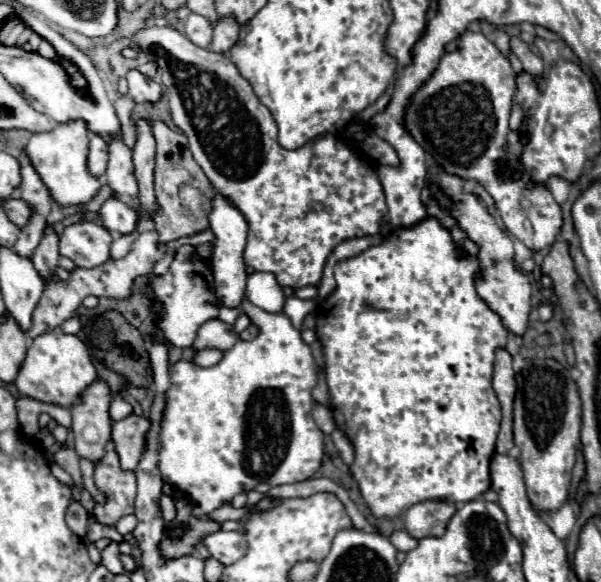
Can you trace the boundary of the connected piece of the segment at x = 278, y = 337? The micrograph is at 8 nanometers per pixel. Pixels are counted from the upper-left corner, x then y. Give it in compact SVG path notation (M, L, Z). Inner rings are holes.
M248 299L242 301L242 309L248 311L248 315L252 315L252 323L258 325L260 333L254 341L242 341L238 339L236 345L230 349L230 355L224 355L224 359L212 367L198 367L192 361L178 361L170 367L170 387L166 391L166 405L162 411L162 423L160 423L160 435L158 435L158 469L160 475L166 483L174 485L176 489L180 489L182 493L190 495L192 503L194 503L194 515L196 517L206 517L210 511L214 511L216 507L220 507L224 501L232 501L232 497L240 491L260 491L260 493L268 493L270 487L276 485L284 485L284 483L296 483L296 481L304 481L310 479L310 475L314 475L322 463L324 457L324 433L318 429L318 425L312 419L312 389L316 385L316 361L312 357L310 347L302 341L300 331L292 327L292 323L288 323L288 319L284 319L284 315L272 315L262 311L260 307L254 307L252 303L248 303Z

